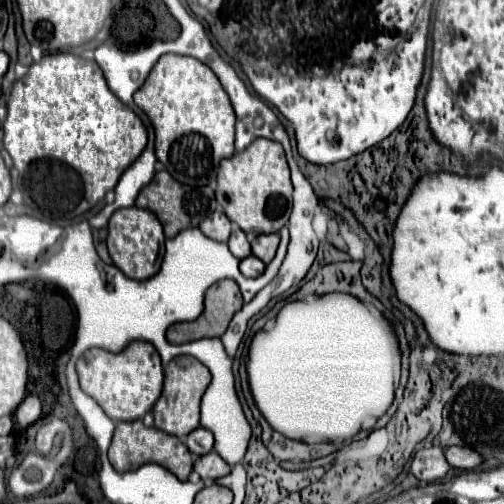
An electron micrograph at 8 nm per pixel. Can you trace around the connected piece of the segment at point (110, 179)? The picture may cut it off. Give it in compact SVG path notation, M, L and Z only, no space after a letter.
M56 53L56 55L44 55L42 61L30 65L30 71L26 77L18 79L14 83L14 89L12 89L12 95L10 95L10 103L8 103L8 117L4 121L4 147L6 151L10 153L12 161L14 161L14 167L18 169L18 177L20 177L20 191L24 195L24 203L28 207L32 207L34 211L38 211L44 219L48 221L70 221L74 217L80 217L82 213L86 213L88 209L92 209L98 201L104 199L104 195L116 187L120 175L138 159L138 155L144 151L148 143L148 133L146 133L146 127L144 123L140 121L140 117L128 107L124 105L106 85L106 79L102 75L102 69L98 67L96 61L88 61L88 59L82 59L78 55L72 55L72 53Z

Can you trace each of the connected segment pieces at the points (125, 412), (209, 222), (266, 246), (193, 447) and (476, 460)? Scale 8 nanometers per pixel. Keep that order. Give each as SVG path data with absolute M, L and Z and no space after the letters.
M134 341L120 353L108 353L104 349L88 349L76 363L80 387L88 393L114 421L142 419L162 393L164 371L160 355L152 343Z
M214 211L212 215L208 215L202 223L200 223L200 231L216 241L228 241L230 231L232 231L232 221L222 213L222 211Z
M272 233L272 235L258 235L254 241L252 241L252 253L262 259L264 263L270 263L276 255L276 249L278 249L278 243L280 243L280 235L278 233Z
M198 427L192 431L192 435L186 437L186 447L194 453L194 455L204 455L204 453L210 453L214 449L214 435L204 429L204 427Z
M450 447L446 449L446 459L452 467L458 469L476 469L478 465L484 463L484 457L470 447Z

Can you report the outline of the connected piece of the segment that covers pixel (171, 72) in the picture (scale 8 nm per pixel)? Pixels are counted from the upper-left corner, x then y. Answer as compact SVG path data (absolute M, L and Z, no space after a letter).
M164 55L134 95L134 103L150 117L156 133L156 157L176 181L192 187L216 181L220 161L236 151L236 113L208 65L184 55Z

